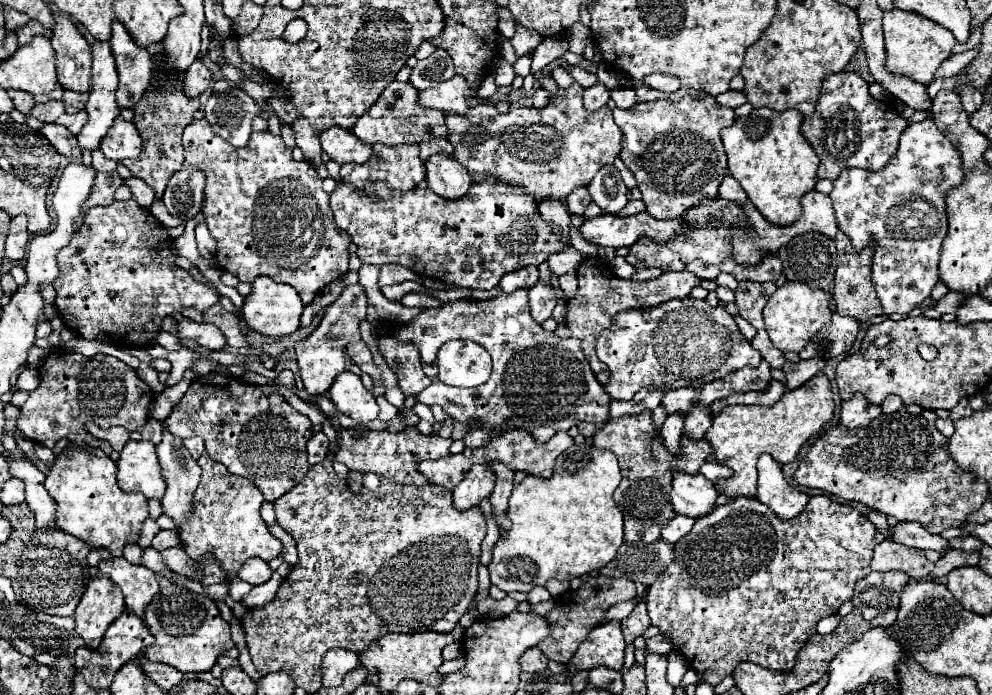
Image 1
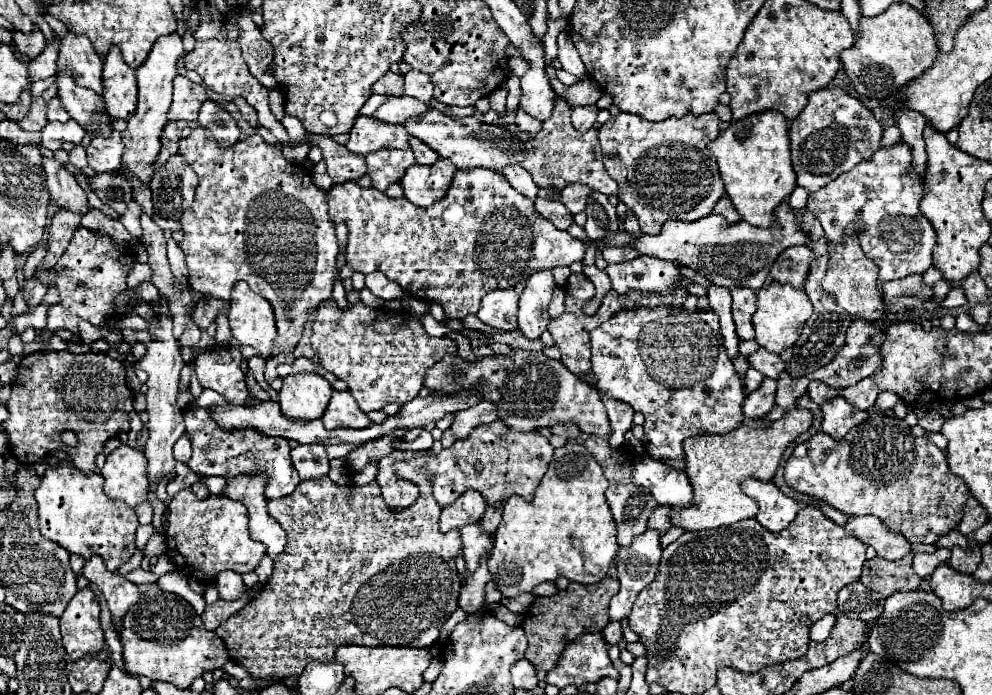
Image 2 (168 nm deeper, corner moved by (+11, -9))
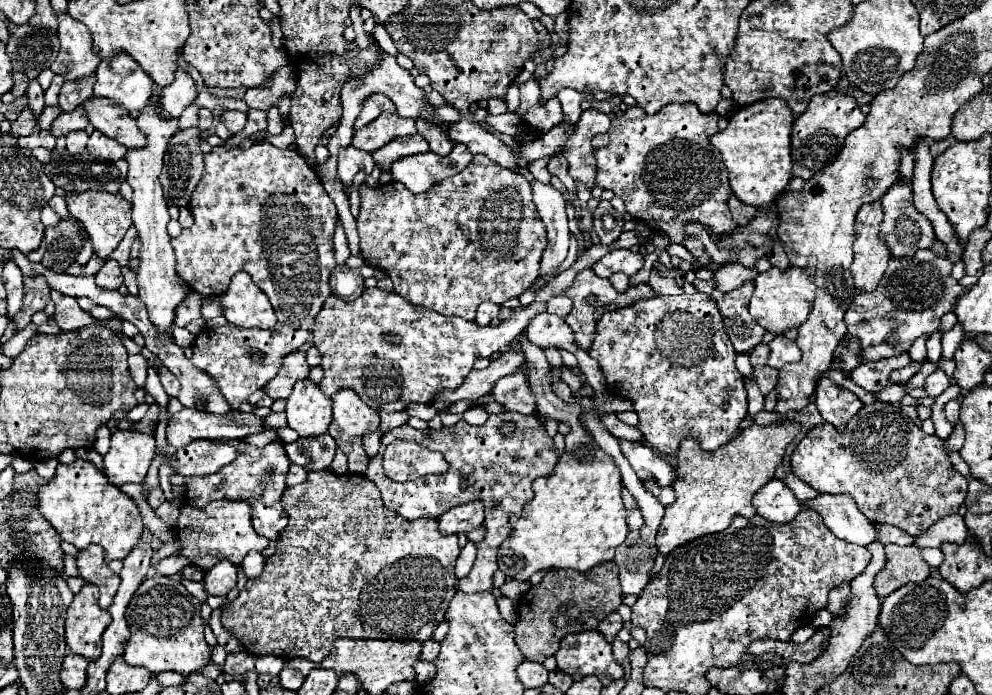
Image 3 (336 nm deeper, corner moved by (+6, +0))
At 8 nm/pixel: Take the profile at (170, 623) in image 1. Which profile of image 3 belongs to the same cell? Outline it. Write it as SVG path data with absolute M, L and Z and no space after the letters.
M155 576L145 580L133 594L127 620L131 638L125 642L125 662L131 666L143 666L153 674L179 672L193 674L201 672L211 662L213 646L205 642L201 602L187 592L187 588L171 576Z

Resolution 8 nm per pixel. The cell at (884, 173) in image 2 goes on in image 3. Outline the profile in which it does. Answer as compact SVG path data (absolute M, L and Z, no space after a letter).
M897 180L881 198L881 208L883 208L883 222L881 222L881 240L887 244L889 252L893 258L905 258L905 256L913 256L913 252L921 250L921 248L931 248L933 242L937 240L933 226L929 224L929 218L925 220L925 216L915 208L913 204L913 190L911 190L911 182L909 180Z

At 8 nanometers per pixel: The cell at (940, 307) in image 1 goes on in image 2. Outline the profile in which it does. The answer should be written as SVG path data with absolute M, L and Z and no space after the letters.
M958 285L942 301L942 309L956 309L956 307L964 307L964 305L968 305L968 299L966 299L962 287L958 287Z

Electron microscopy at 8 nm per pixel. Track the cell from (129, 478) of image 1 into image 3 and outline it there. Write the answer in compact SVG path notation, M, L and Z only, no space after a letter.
M115 430L111 448L103 458L109 484L123 486L129 482L143 484L155 456L155 438L143 432Z

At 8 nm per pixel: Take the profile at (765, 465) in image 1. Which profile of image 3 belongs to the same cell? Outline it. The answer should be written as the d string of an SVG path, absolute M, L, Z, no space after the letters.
M771 478L753 496L753 506L759 516L771 522L791 522L801 510L801 502L795 498L789 486L779 478Z

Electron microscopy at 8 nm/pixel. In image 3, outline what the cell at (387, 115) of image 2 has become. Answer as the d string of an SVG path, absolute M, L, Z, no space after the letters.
M385 94L369 96L369 100L365 100L365 104L363 104L361 114L359 114L357 120L355 120L355 130L363 128L363 126L369 124L371 120L375 120L381 112L391 112L391 114L395 114L397 108L395 108L395 104L389 100L389 96L385 96Z

